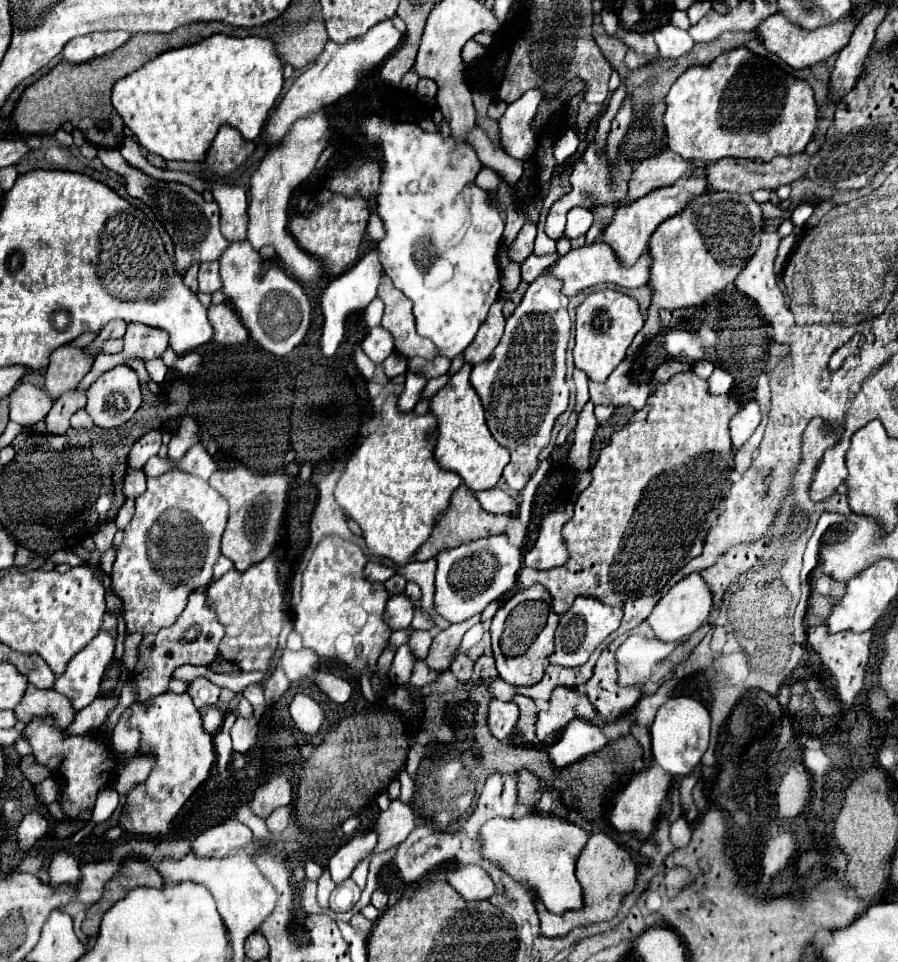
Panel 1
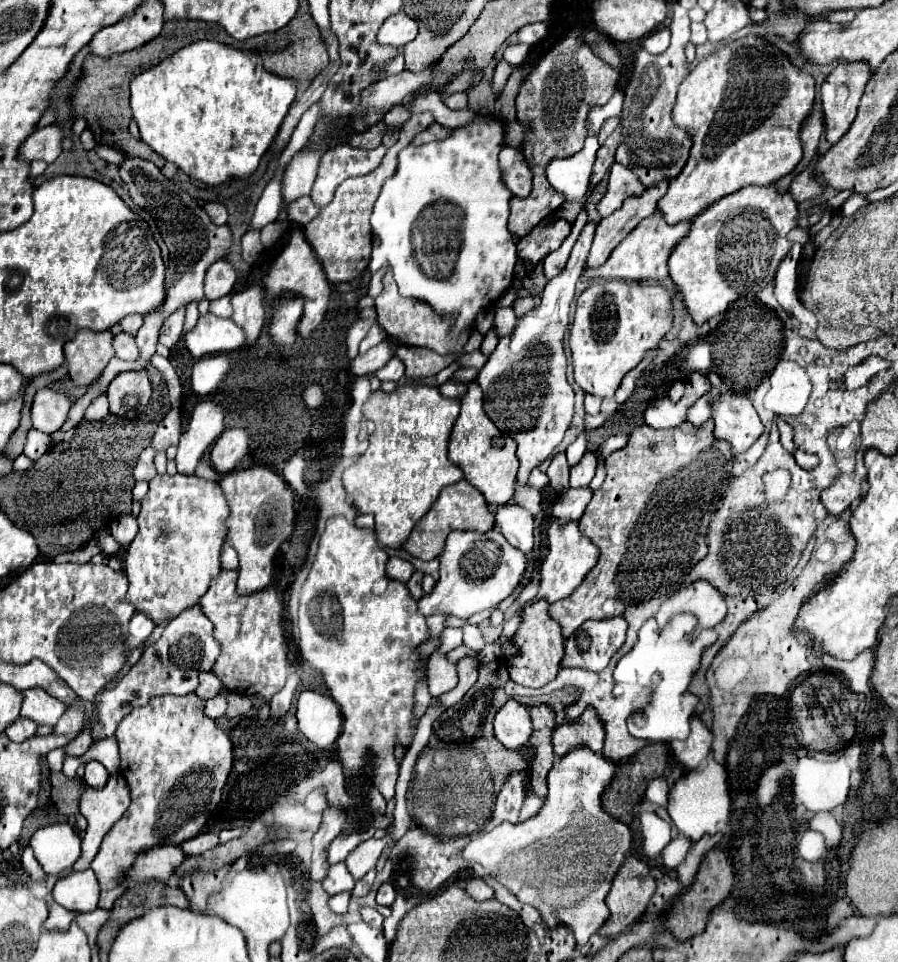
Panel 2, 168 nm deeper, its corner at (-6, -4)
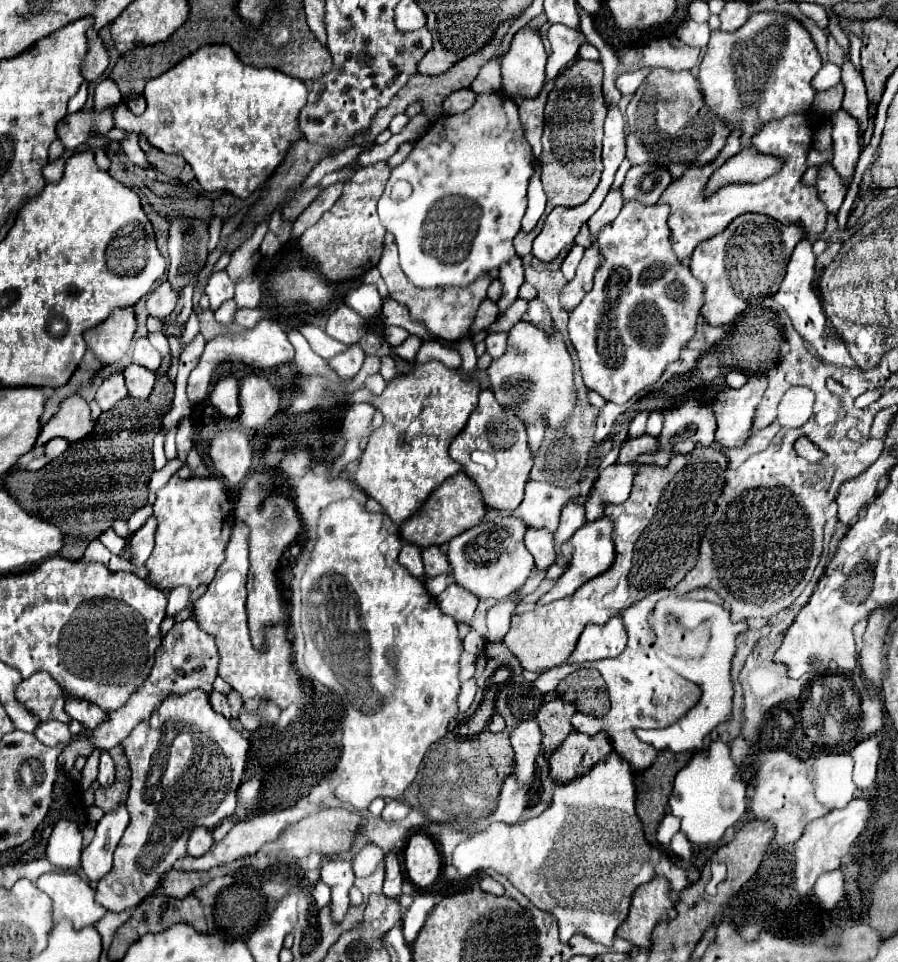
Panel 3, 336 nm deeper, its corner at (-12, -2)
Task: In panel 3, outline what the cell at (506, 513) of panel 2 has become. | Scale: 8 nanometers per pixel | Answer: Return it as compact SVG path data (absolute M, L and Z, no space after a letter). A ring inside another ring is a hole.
M528 529L524 541L526 541L528 551L536 559L536 569L548 571L548 567L556 561L552 537L548 537L548 533L544 533L544 529Z

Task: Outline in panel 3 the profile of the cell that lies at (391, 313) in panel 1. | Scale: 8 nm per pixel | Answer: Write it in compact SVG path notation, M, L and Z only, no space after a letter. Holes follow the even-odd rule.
M390 245L384 249L382 259L378 263L378 269L380 269L380 273L382 273L382 277L390 289L390 297L394 301L406 305L410 309L412 319L426 323L426 327L432 333L436 333L438 337L442 337L446 341L456 341L470 331L474 317L476 317L476 311L478 311L478 305L482 303L482 299L486 299L486 289L492 283L492 275L486 273L464 289L458 289L458 287L452 287L452 289L440 289L440 287L438 289L420 289L420 287L412 285L408 281L408 277L404 275L404 271L400 269L396 245Z

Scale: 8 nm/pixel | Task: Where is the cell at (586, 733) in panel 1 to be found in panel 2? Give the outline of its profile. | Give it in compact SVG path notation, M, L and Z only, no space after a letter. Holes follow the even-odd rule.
M576 747L574 751L568 751L564 757L558 757L552 771L548 773L548 797L538 815L522 823L504 821L492 831L474 837L462 851L464 859L480 863L492 877L512 891L518 901L538 909L542 921L548 927L568 925L580 945L584 945L610 915L604 897L614 871L618 865L622 865L622 859L632 843L630 829L604 813L600 805L600 795L610 785L612 775L614 763L602 755L596 755L588 747Z

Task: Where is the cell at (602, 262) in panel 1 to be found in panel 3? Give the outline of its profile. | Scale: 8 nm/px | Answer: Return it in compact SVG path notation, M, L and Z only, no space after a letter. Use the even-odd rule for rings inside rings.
M804 111L804 113L796 113L796 115L788 115L782 119L774 119L774 121L766 121L754 135L752 135L752 147L758 153L764 155L774 155L782 159L782 169L760 181L760 183L738 183L738 185L724 185L720 187L716 193L712 193L710 197L704 195L706 183L712 177L712 173L722 167L730 157L734 157L742 143L740 143L740 135L742 129L732 129L724 149L720 151L720 155L710 161L704 167L696 167L696 169L686 169L686 173L682 173L682 177L678 177L676 181L672 181L672 185L662 193L660 201L668 203L672 207L672 213L668 217L670 229L672 229L672 245L674 245L674 253L680 257L680 261L686 261L692 251L706 239L714 237L716 233L724 231L736 217L744 215L744 213L760 213L766 217L772 217L784 225L800 225L804 235L820 235L826 229L826 219L828 219L828 211L824 201L818 195L816 187L808 187L802 183L802 175L806 173L806 155L812 149L814 143L814 129L826 121L826 117L822 117L818 111Z

